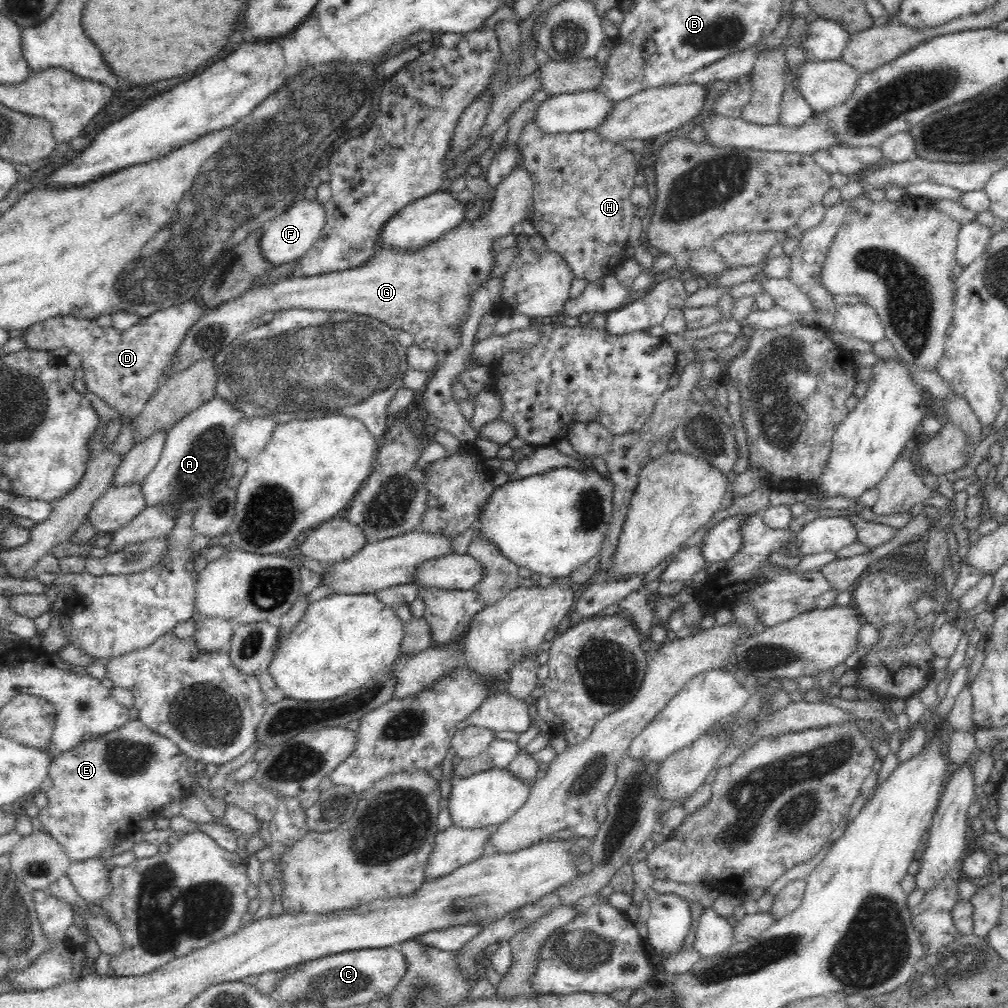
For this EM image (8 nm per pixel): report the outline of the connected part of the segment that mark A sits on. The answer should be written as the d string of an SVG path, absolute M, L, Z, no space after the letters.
M212 397L208 402L200 405L195 411L188 413L167 432L164 447L154 469L140 483L143 498L147 508L161 506L161 508L175 508L175 518L180 518L188 512L196 512L202 508L214 494L222 492L232 477L232 468L239 459L234 449L232 438L236 424L242 418L242 411L236 409L230 401Z

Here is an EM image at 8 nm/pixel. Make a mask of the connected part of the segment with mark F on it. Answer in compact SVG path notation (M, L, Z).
M298 197L282 214L272 219L260 237L260 250L264 258L275 267L292 263L302 256L320 238L326 225L325 208L316 199L308 200Z

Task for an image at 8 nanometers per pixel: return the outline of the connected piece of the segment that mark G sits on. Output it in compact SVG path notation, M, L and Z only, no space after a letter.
M522 164L514 166L492 192L488 208L472 224L459 224L431 245L414 252L400 253L388 247L374 254L359 267L326 274L290 277L250 288L220 306L207 309L184 334L164 381L182 372L196 361L214 357L238 334L251 328L250 322L264 312L289 308L323 311L344 311L372 316L395 330L402 328L413 336L413 344L432 349L435 353L454 350L461 341L460 324L467 320L468 306L478 286L490 279L495 254L490 251L492 240L512 233L513 226L526 220L532 212L533 180Z

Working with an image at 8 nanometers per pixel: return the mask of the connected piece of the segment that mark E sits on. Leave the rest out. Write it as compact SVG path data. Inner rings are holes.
M139 719L130 720L95 740L82 741L77 747L51 760L45 790L48 803L39 810L38 818L45 832L62 845L71 861L96 858L107 848L119 850L121 843L140 831L142 820L160 815L165 804L181 800L191 793L190 785L196 778L196 763L170 739L150 730Z

